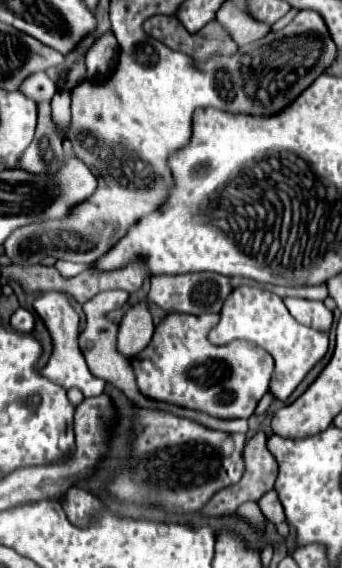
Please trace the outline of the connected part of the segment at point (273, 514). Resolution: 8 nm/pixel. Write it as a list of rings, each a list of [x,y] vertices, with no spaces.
[[[274,489],[268,491],[268,493],[258,501],[258,505],[260,505],[262,515],[276,525],[278,533],[280,533],[282,537],[288,537],[290,529],[288,529],[288,525],[286,525],[286,521],[284,521],[286,517],[284,517],[284,511],[282,511],[282,505],[280,505],[280,501],[278,501],[276,491],[274,491]]]

